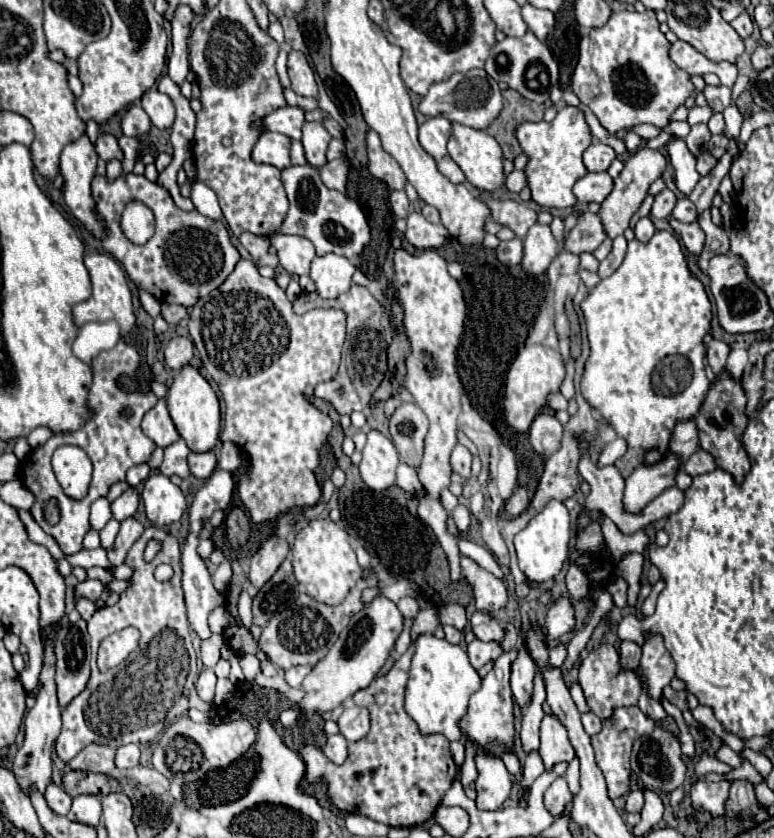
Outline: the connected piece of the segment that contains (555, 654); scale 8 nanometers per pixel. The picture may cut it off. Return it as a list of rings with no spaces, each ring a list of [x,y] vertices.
[[[575,631],[569,633],[569,635],[565,635],[563,641],[561,641],[561,645],[549,653],[549,669],[557,669],[557,667],[563,665],[565,655],[567,655],[567,643],[569,643],[569,639],[571,639],[573,635],[575,635]]]

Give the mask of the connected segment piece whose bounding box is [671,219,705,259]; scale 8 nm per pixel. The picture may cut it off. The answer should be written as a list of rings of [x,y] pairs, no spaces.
[[[671,219],[671,227],[683,239],[687,251],[693,253],[699,259],[701,251],[703,251],[703,245],[705,245],[705,233],[703,233],[703,229],[697,223],[689,223],[687,225],[687,223],[675,221],[675,219]]]

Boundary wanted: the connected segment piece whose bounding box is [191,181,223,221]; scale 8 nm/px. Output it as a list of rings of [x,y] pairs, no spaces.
[[[193,183],[193,191],[191,191],[191,201],[195,205],[195,209],[201,213],[201,215],[207,215],[211,219],[221,219],[223,213],[221,213],[221,207],[217,203],[217,195],[205,187],[203,183]]]

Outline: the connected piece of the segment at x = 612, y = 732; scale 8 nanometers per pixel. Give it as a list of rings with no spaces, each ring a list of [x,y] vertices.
[[[621,707],[621,709],[615,709],[613,717],[603,725],[601,733],[591,737],[591,743],[593,743],[593,749],[595,749],[595,759],[597,759],[599,769],[605,775],[611,799],[617,799],[617,797],[629,793],[629,771],[631,771],[629,769],[629,757],[631,757],[633,741],[639,739],[641,735],[651,733],[657,725],[659,723],[649,719],[649,717],[645,717],[639,711],[639,707]]]

